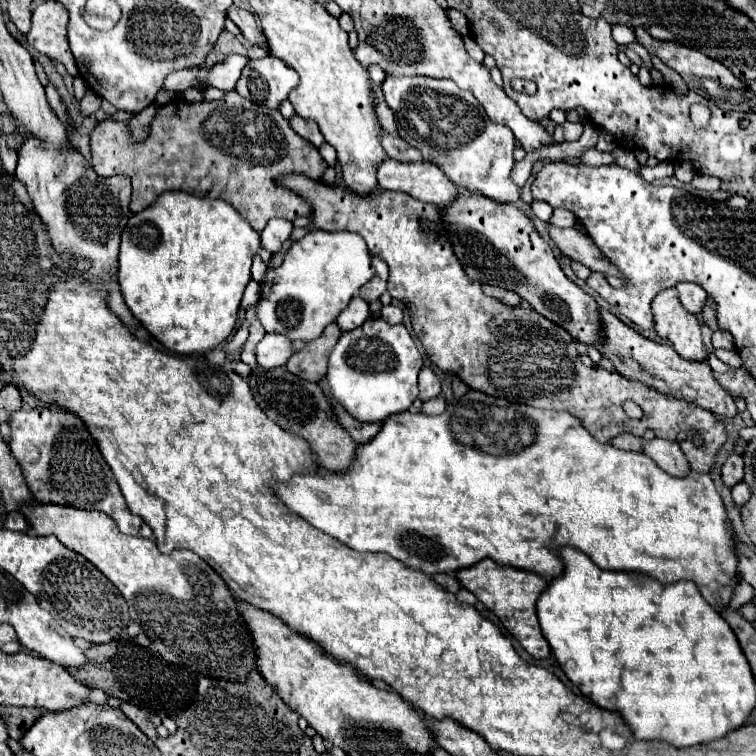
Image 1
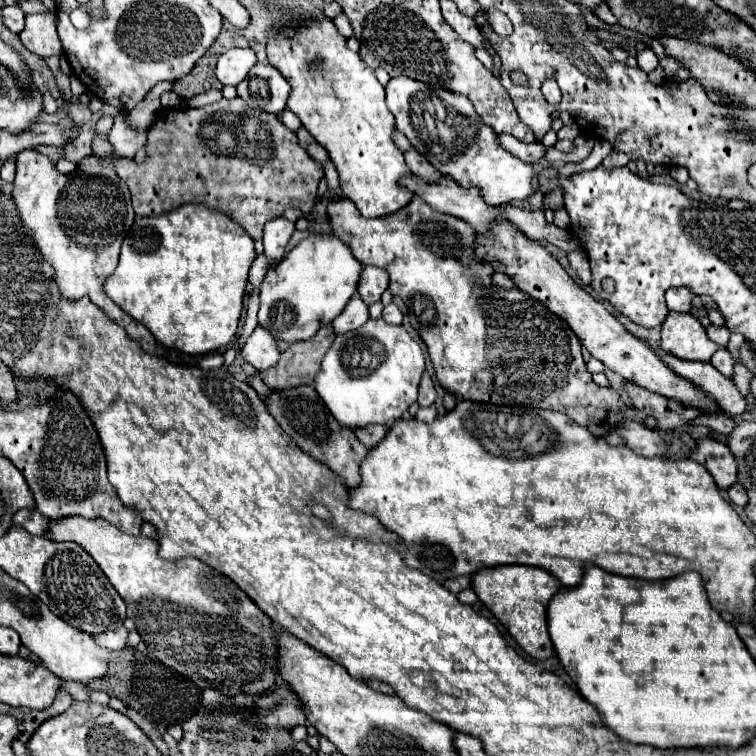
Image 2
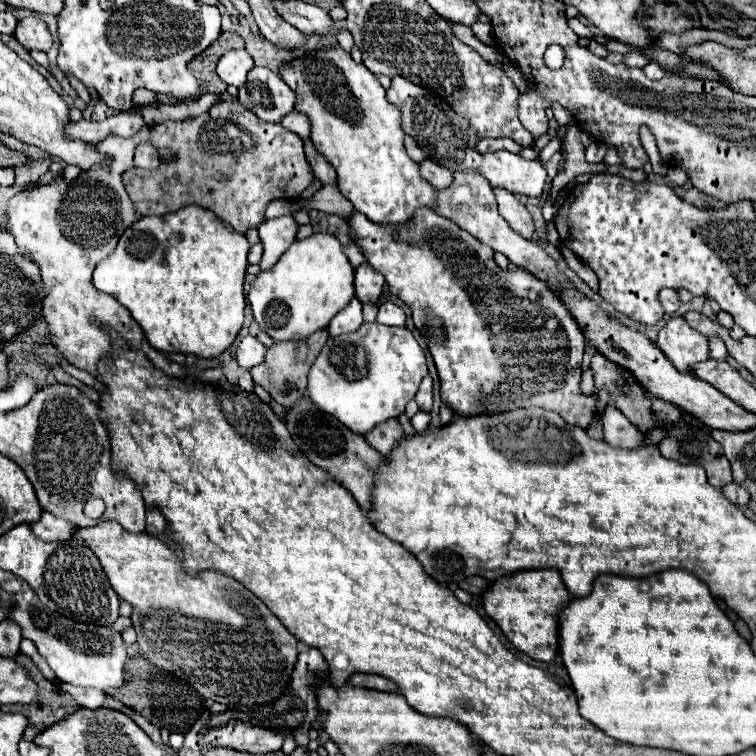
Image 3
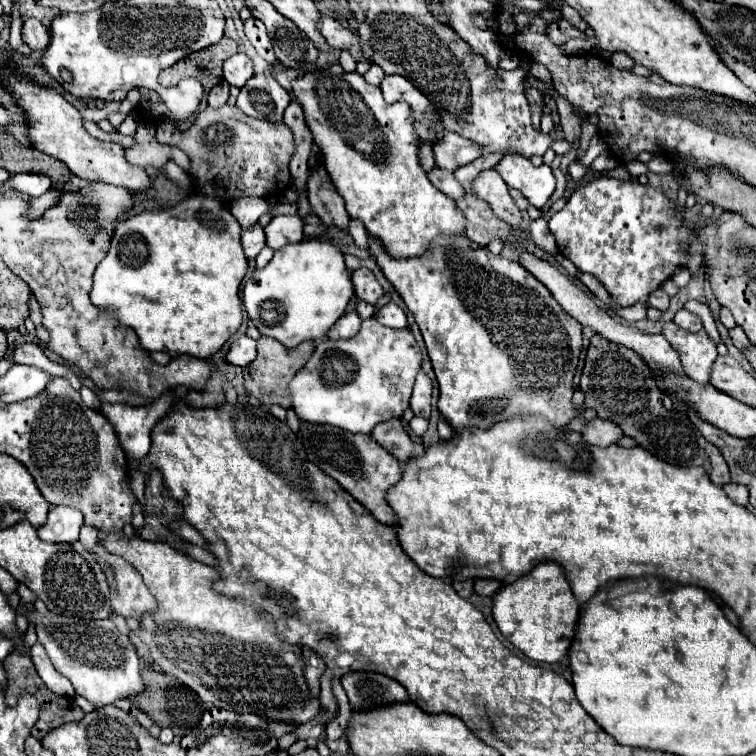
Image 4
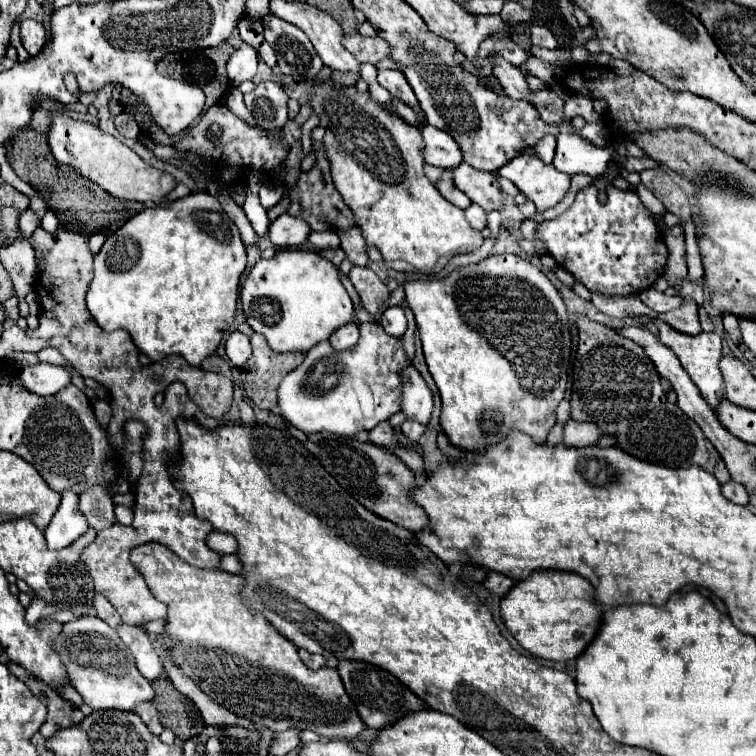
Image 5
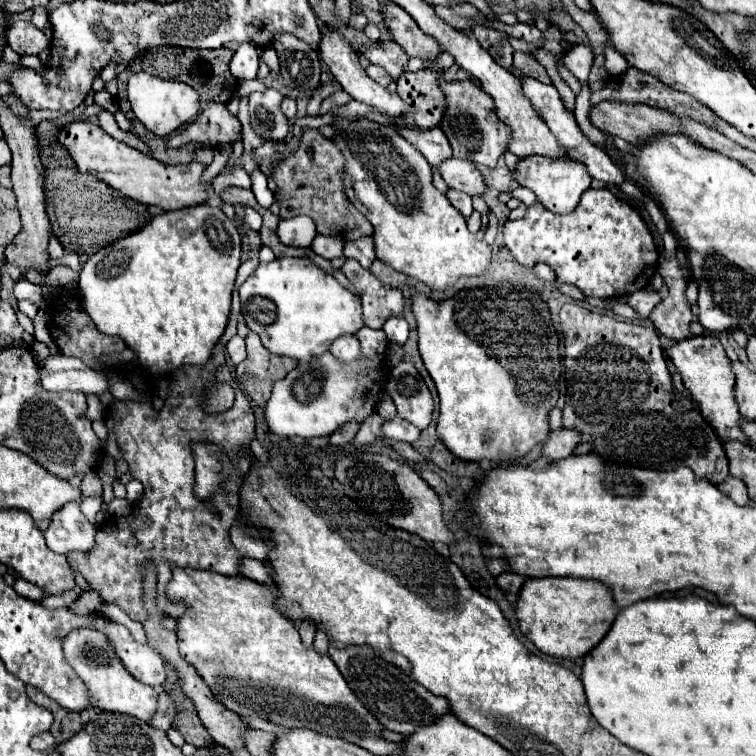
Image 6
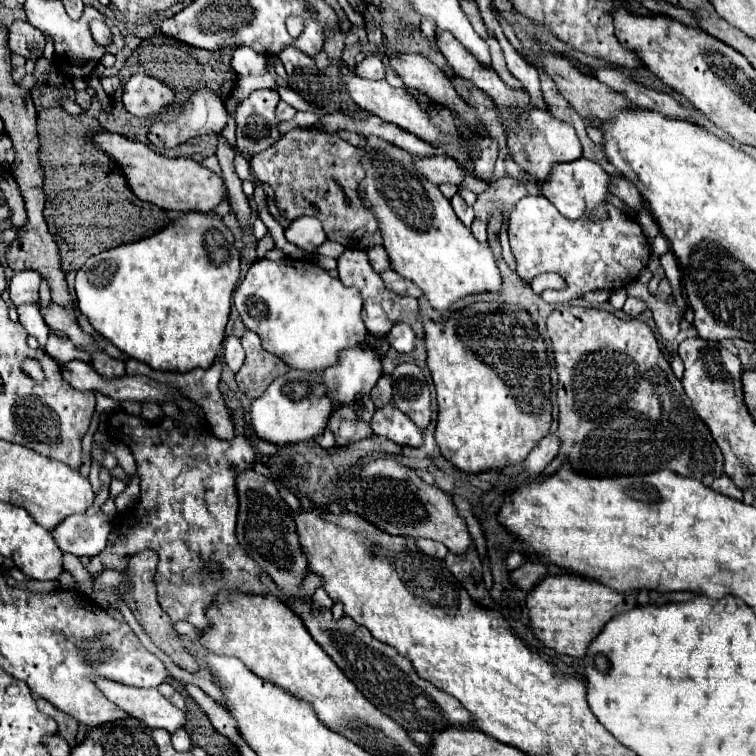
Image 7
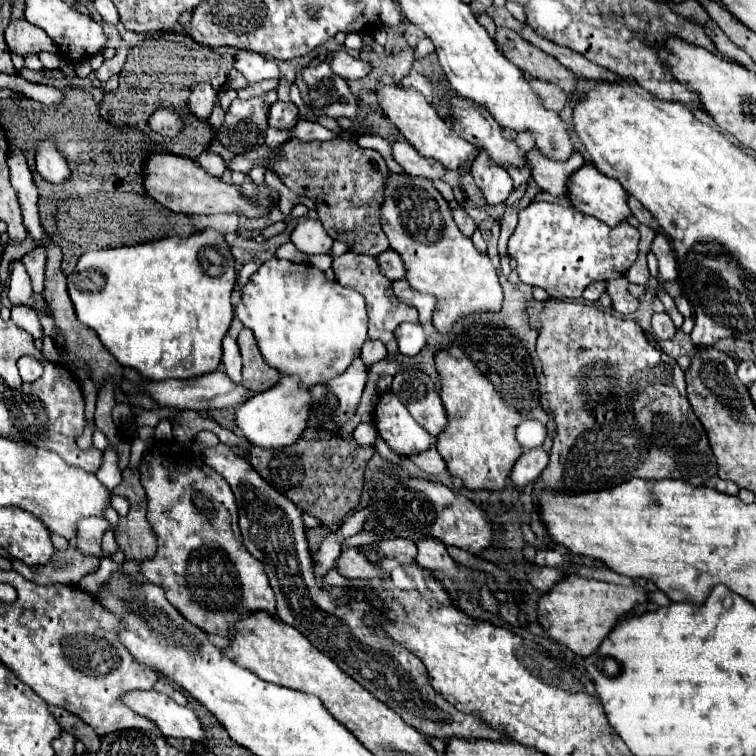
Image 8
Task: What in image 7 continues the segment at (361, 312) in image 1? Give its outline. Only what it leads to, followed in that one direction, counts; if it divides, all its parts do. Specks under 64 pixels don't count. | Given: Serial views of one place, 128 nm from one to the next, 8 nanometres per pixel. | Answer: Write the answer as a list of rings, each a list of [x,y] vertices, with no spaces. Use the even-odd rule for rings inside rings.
[[[356,344],[352,348],[344,348],[340,352],[338,362],[332,368],[324,370],[324,382],[328,386],[330,398],[334,398],[336,404],[344,406],[344,404],[352,404],[356,402],[364,392],[370,392],[378,378],[382,376],[382,362],[380,356],[368,346],[368,344]]]

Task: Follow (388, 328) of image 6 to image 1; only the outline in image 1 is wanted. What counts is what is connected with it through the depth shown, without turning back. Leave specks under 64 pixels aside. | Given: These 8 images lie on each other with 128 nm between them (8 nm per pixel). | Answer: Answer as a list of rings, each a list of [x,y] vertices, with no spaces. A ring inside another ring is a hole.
[[[384,306],[382,308],[382,314],[380,314],[388,324],[400,324],[402,322],[402,310],[396,308],[396,306]]]

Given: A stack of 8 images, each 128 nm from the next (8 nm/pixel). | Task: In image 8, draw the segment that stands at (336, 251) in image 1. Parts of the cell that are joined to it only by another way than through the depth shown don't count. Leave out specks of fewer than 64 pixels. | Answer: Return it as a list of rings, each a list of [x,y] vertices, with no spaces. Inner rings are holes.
[[[272,258],[264,262],[240,290],[236,316],[256,336],[268,364],[280,374],[296,374],[308,386],[342,374],[366,342],[366,302],[352,288],[328,280],[312,264]]]

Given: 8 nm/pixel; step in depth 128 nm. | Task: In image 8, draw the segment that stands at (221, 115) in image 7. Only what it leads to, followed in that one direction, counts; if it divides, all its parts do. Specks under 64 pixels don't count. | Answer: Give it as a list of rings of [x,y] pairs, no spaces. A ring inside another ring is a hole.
[[[198,84],[192,92],[190,92],[190,98],[188,98],[188,110],[190,114],[200,120],[200,122],[206,122],[212,114],[212,108],[216,104],[216,92],[212,90],[210,84]],[[158,110],[158,116],[150,116],[148,128],[164,138],[176,138],[182,132],[184,118],[182,116],[164,116],[164,110]]]

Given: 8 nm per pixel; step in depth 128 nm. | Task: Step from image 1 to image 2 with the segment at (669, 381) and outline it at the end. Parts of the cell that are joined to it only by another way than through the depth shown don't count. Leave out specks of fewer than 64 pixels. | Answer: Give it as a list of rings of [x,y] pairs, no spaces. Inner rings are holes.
[[[650,344],[650,348],[664,360],[664,364],[668,368],[672,368],[672,372],[676,372],[680,378],[692,382],[694,386],[698,386],[712,402],[716,402],[716,406],[722,412],[730,414],[732,418],[744,414],[746,398],[742,398],[742,394],[734,386],[732,378],[726,378],[720,372],[716,372],[716,368],[712,368],[710,362],[680,360],[670,352],[664,352],[660,348],[660,344]]]

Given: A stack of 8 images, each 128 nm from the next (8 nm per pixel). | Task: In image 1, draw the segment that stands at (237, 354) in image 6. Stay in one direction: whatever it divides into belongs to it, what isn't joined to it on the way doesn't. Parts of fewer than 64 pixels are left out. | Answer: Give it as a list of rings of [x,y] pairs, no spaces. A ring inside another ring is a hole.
[[[266,334],[256,346],[258,364],[264,368],[284,366],[292,354],[294,354],[292,340],[284,338],[282,334]]]

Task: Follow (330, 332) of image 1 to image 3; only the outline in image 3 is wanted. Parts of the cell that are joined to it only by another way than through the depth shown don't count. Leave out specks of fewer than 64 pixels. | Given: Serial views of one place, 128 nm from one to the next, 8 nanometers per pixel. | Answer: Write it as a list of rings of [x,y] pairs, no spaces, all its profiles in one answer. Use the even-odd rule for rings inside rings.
[[[318,330],[310,338],[306,338],[304,342],[278,342],[278,344],[274,344],[272,348],[268,348],[264,362],[250,370],[254,382],[260,384],[278,404],[282,404],[284,408],[290,408],[296,400],[300,400],[306,394],[308,370],[312,368],[312,364],[314,364],[316,356],[320,354],[322,346],[326,344],[326,340],[328,340],[328,330]]]

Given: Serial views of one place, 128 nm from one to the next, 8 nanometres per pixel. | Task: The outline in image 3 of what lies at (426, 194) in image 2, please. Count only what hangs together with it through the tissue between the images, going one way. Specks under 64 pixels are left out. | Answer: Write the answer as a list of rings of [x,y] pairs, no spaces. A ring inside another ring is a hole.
[[[454,172],[452,184],[436,192],[436,212],[440,216],[454,220],[460,228],[464,228],[466,232],[482,240],[484,244],[492,246],[496,252],[502,252],[512,264],[526,268],[528,272],[532,272],[536,278],[544,280],[546,284],[556,286],[566,280],[566,276],[560,272],[556,262],[550,256],[546,256],[538,244],[534,244],[532,240],[524,240],[522,236],[516,236],[516,232],[512,232],[512,228],[500,218],[492,186],[488,184],[488,180],[484,180],[484,176],[474,174],[474,172]]]

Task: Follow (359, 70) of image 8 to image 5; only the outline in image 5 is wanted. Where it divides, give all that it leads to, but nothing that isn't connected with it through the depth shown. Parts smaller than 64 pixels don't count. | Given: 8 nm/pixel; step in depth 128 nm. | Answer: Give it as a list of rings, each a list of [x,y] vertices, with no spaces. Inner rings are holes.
[[[380,70],[378,72],[378,84],[382,88],[386,88],[392,94],[392,98],[396,98],[396,100],[404,102],[406,106],[410,106],[416,112],[420,124],[426,122],[426,116],[424,116],[424,112],[422,112],[416,96],[414,96],[410,84],[408,84],[408,80],[404,78],[404,74],[400,70]]]

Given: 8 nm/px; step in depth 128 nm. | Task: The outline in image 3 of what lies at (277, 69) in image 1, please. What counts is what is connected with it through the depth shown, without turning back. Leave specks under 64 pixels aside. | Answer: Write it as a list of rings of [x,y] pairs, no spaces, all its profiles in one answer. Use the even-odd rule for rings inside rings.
[[[256,66],[248,72],[246,84],[238,88],[238,100],[260,120],[280,122],[294,110],[296,96],[276,72]]]

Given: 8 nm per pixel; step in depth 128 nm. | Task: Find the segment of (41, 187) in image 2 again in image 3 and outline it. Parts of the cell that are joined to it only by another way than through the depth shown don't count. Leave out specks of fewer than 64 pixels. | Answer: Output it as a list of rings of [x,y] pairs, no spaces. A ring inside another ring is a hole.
[[[144,128],[140,136],[132,138],[106,136],[96,148],[100,154],[108,156],[108,164],[98,164],[80,172],[72,182],[56,178],[50,184],[38,184],[26,192],[18,192],[10,198],[6,210],[8,230],[14,234],[16,244],[40,266],[42,282],[48,290],[42,310],[52,342],[70,364],[92,376],[96,376],[98,360],[110,352],[110,334],[104,332],[104,328],[118,330],[130,348],[148,352],[148,344],[144,344],[144,340],[140,340],[140,344],[132,340],[132,332],[142,332],[142,328],[130,312],[112,296],[98,292],[92,284],[96,264],[112,254],[120,234],[136,222],[136,212],[124,190],[120,174],[134,166],[134,148],[140,142],[148,142],[148,136],[148,128]]]

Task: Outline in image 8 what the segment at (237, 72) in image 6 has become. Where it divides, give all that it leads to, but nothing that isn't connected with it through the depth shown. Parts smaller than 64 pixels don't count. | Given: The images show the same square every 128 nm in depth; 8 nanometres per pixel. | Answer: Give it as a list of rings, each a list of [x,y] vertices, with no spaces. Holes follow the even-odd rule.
[[[238,50],[234,56],[234,68],[244,74],[248,82],[260,82],[268,78],[280,78],[280,70],[276,62],[268,56],[250,52],[250,50]]]

